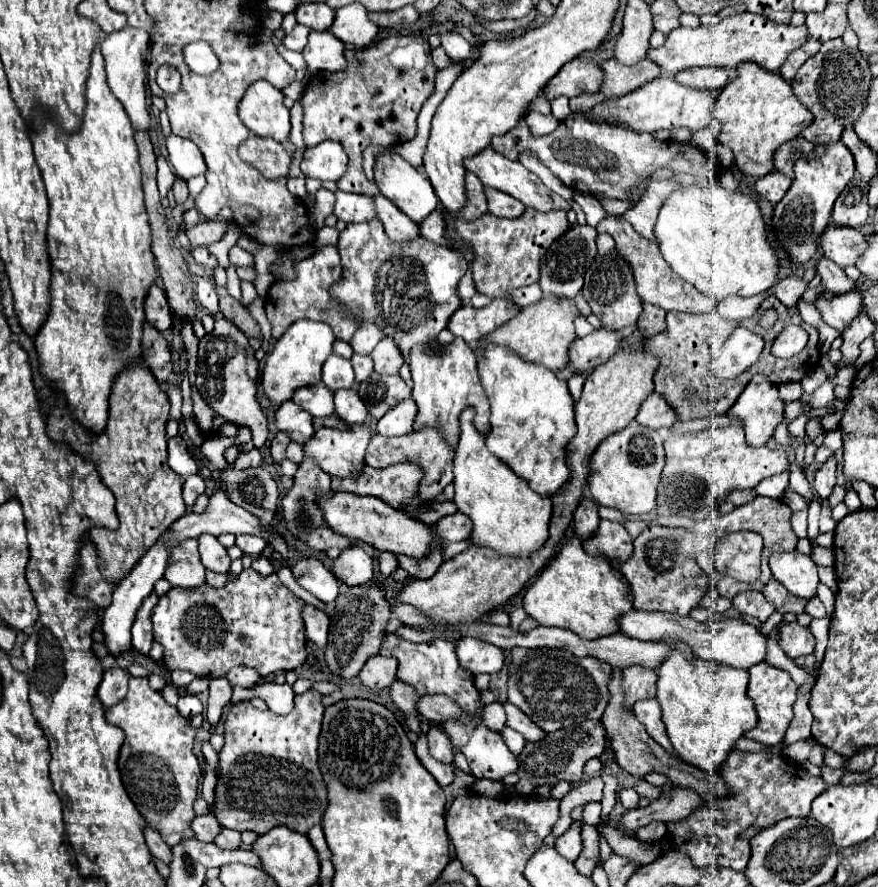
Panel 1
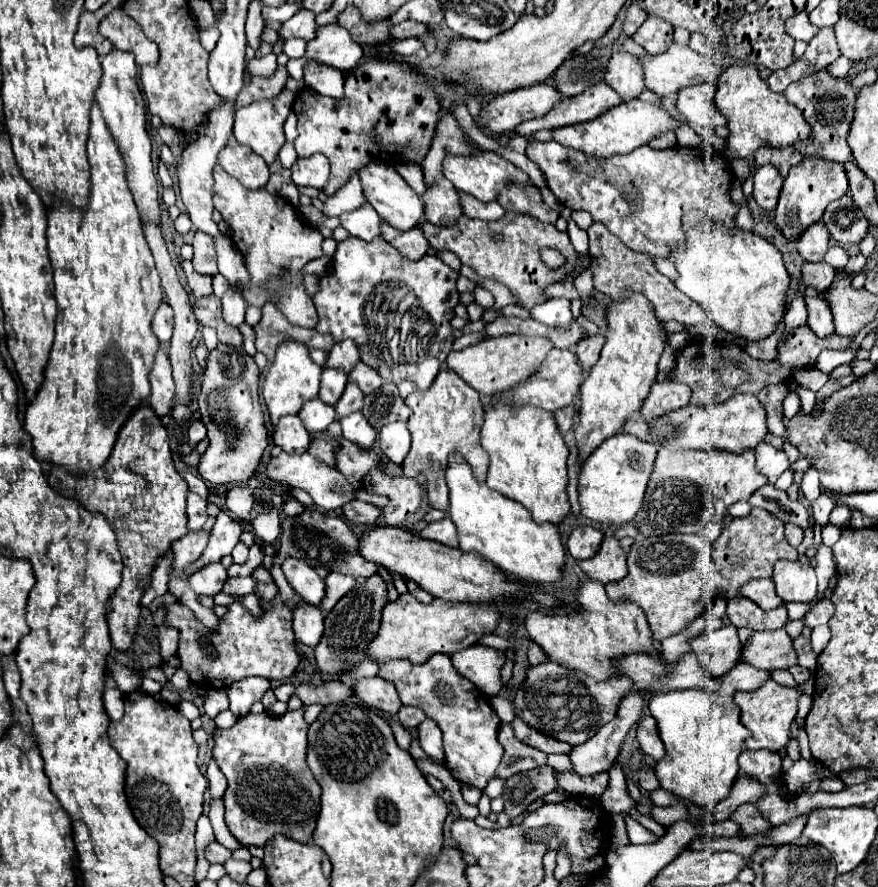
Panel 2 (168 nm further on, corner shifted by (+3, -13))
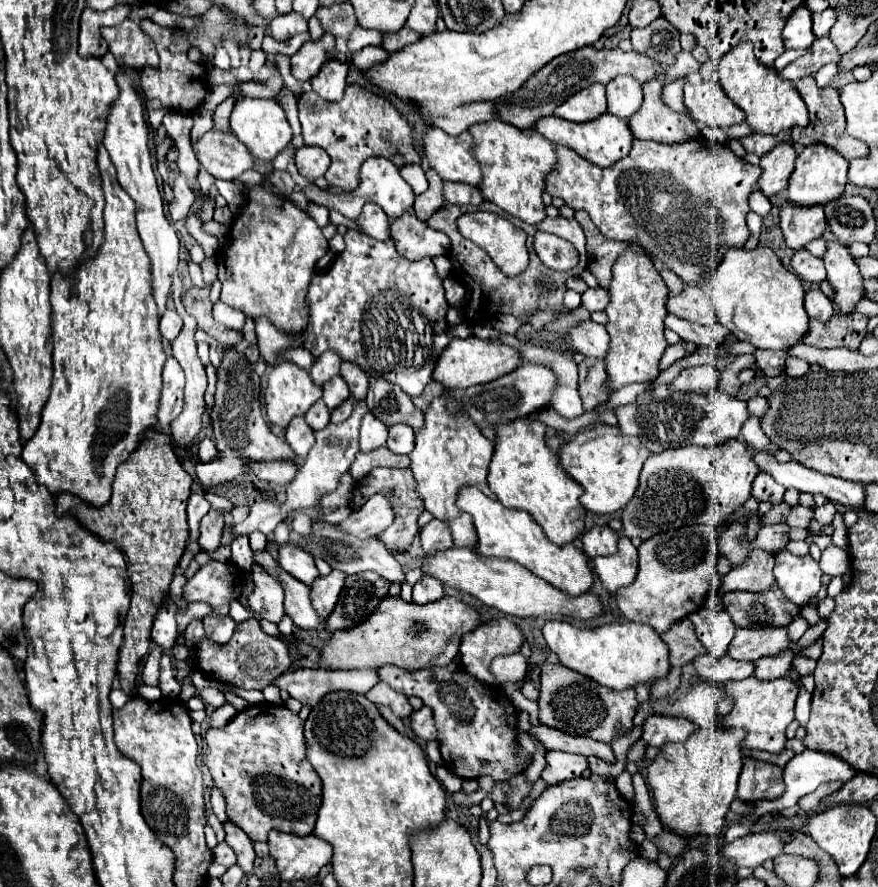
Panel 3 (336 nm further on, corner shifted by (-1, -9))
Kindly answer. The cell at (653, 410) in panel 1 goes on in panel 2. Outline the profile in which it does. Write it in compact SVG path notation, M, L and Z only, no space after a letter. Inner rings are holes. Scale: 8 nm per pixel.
M680 382L654 384L642 406L644 422L652 424L656 418L686 406L688 400L690 400L690 386L686 384L680 384Z

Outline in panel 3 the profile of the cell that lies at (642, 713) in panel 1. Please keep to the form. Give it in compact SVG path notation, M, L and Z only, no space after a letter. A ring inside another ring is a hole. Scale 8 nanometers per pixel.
M650 716L644 722L642 740L648 746L664 746L666 742L682 742L686 740L686 720L680 716Z

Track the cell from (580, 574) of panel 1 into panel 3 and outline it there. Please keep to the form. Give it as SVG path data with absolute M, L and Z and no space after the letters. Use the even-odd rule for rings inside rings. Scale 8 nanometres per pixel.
M546 622L542 628L542 634L548 642L548 648L558 656L560 664L598 682L600 686L606 686L610 690L626 690L626 688L636 688L638 684L642 686L652 686L654 682L662 680L668 676L670 662L668 662L668 646L662 642L658 632L654 628L648 628L640 622L624 622L624 624L610 624L610 626L600 626L594 630L588 628L576 628L572 624L564 622Z

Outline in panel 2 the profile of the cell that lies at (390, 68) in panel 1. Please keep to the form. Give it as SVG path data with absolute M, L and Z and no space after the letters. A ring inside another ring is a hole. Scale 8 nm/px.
M370 58L346 72L344 80L342 98L334 100L304 86L296 92L292 106L298 116L298 138L294 140L298 156L322 152L330 160L330 180L324 186L326 196L334 196L348 182L350 172L366 166L372 156L384 162L420 164L430 148L440 112L432 80L408 62Z

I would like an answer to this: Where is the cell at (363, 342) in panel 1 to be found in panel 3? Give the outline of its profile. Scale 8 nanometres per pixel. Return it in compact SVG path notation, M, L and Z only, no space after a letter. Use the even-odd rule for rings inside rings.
M324 352L324 356L318 358L318 362L310 368L310 378L314 380L314 384L318 386L324 386L330 378L334 378L338 374L338 368L340 368L340 358L336 352Z

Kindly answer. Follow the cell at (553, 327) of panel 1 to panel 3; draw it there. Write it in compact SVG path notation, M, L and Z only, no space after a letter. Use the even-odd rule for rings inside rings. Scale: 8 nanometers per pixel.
M468 336L464 340L452 338L452 342L444 348L442 356L438 358L438 364L434 366L432 380L440 382L442 386L446 386L450 390L462 390L462 388L468 388L474 384L492 382L494 378L500 378L500 376L512 372L514 368L518 368L518 364L520 364L518 350L496 338L488 338L488 340L480 340L476 336Z

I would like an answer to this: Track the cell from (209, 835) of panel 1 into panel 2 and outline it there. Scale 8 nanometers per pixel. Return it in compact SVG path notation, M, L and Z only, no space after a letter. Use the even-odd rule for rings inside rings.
M210 842L208 846L206 846L206 850L204 850L204 856L206 856L206 860L208 862L218 862L218 864L222 864L222 862L226 862L232 854L230 854L230 850L228 848L224 848L220 842Z

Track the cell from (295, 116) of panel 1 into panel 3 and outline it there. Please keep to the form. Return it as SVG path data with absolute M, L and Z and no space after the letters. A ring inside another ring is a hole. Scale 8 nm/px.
M288 146L286 150L282 150L282 152L272 160L272 166L274 166L276 170L286 170L286 168L288 168L290 158L292 158L292 148Z

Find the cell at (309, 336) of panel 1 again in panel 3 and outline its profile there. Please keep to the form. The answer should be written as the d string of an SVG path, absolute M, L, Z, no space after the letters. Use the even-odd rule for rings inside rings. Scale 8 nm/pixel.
M280 362L272 368L264 390L270 424L286 428L294 416L304 416L320 398L322 388L314 386L310 374L294 362Z

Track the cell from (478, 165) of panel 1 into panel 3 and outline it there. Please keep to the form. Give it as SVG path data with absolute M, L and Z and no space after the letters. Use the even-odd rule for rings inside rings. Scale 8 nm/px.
M430 128L424 134L422 152L428 158L432 170L442 176L442 180L464 182L470 186L478 186L482 180L480 164L472 156L472 136L470 132L462 132L458 136L450 136L438 128Z

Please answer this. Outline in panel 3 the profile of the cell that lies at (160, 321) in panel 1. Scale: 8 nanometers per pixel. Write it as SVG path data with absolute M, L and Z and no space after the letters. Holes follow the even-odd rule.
M166 310L160 318L160 334L164 340L172 342L182 330L182 318L176 314L176 310Z

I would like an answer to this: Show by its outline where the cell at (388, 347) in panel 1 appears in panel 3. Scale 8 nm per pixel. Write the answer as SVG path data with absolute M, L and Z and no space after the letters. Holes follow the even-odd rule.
M342 362L342 366L340 366L340 376L344 378L344 382L348 384L348 388L350 388L350 392L352 392L352 396L356 398L356 400L362 400L362 398L366 398L366 392L368 392L368 376L364 374L364 370L362 368L358 368L356 364L352 364L352 362Z

